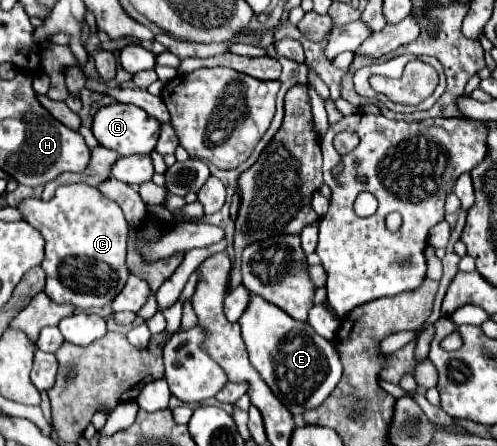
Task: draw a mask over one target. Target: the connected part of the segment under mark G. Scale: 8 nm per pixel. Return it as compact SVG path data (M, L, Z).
M113 103L107 107L101 107L95 117L93 117L93 127L91 127L95 139L107 147L117 151L119 155L135 155L135 153L151 153L157 145L159 137L159 121L149 117L143 109L135 105L125 105L125 103Z

